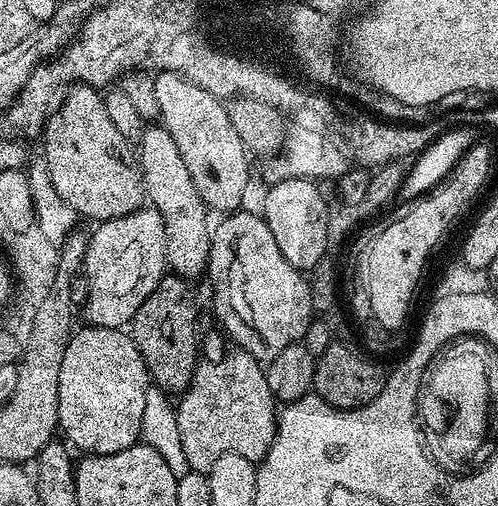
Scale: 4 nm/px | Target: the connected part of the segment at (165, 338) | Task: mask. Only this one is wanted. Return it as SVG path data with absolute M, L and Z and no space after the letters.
M163 276L128 325L128 334L144 358L151 381L167 394L186 391L200 355L198 312L194 309L194 296L186 284L189 283L183 277Z

